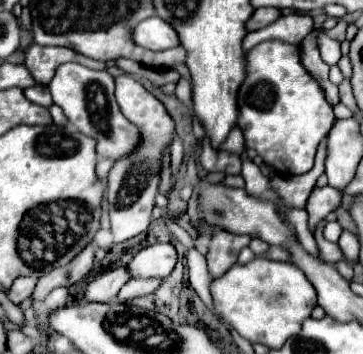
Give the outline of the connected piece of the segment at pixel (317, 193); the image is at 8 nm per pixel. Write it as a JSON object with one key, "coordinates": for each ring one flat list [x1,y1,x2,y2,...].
{"coordinates":[[324,186,324,188,314,188,312,190,310,200,306,204,310,232,316,228,316,224,320,220,324,220,330,212,334,212,340,206,340,198,342,198,342,194,332,186]]}

